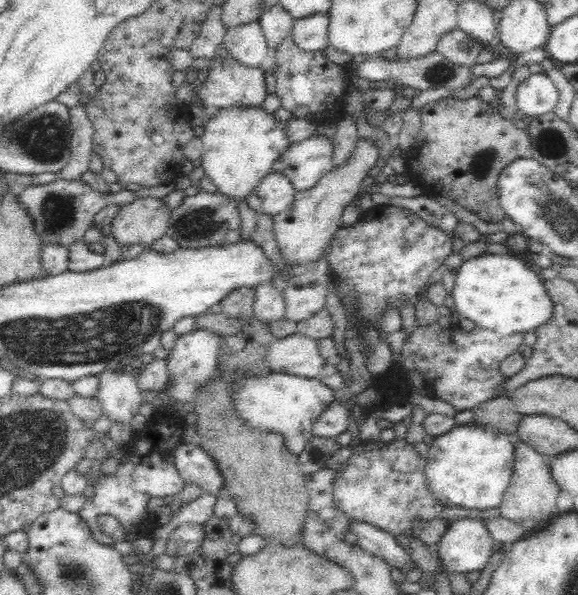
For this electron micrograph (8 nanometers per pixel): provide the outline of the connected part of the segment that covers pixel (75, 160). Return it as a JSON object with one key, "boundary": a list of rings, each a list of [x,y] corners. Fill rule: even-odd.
{"boundary":[[[80,103],[69,109],[71,117],[71,158],[69,164],[59,171],[61,180],[78,180],[88,170],[93,144],[94,128]]]}

